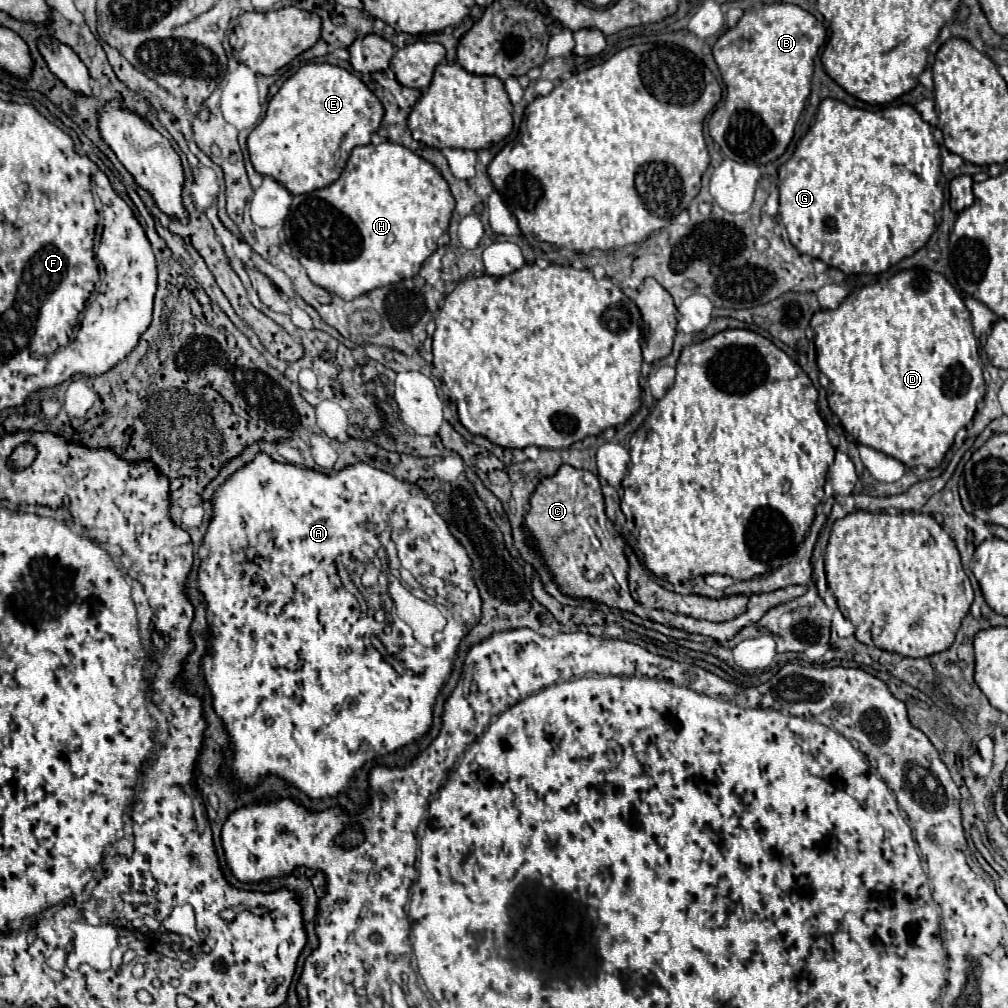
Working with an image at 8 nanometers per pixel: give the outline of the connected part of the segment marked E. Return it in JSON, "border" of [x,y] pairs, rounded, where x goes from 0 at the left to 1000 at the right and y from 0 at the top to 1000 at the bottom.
{"border":[[[302,63],[290,73],[266,101],[266,109],[258,123],[248,131],[244,143],[252,169],[278,181],[288,192],[306,192],[333,181],[345,161],[349,147],[367,143],[367,135],[377,127],[381,117],[379,101],[363,87],[363,83],[345,69],[329,63]]]}

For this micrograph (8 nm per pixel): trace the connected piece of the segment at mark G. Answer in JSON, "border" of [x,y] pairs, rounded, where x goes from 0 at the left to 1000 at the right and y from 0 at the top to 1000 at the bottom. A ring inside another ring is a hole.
{"border":[[[819,97],[815,99],[812,113],[810,113],[810,121],[806,123],[806,127],[800,131],[800,135],[794,139],[788,155],[774,165],[772,169],[774,175],[774,218],[780,224],[784,242],[794,248],[796,252],[802,252],[806,256],[813,256],[815,260],[819,260],[825,266],[835,268],[837,272],[873,272],[877,268],[881,268],[885,262],[893,260],[899,254],[905,254],[907,250],[911,250],[925,234],[925,230],[929,228],[929,212],[933,210],[933,200],[937,198],[937,188],[933,185],[933,147],[927,141],[927,133],[925,133],[925,125],[921,121],[917,121],[913,117],[913,113],[907,109],[907,105],[903,103],[891,103],[891,105],[877,105],[869,111],[865,109],[853,109],[853,107],[843,107],[841,103],[833,101],[833,99],[825,99]]]}

